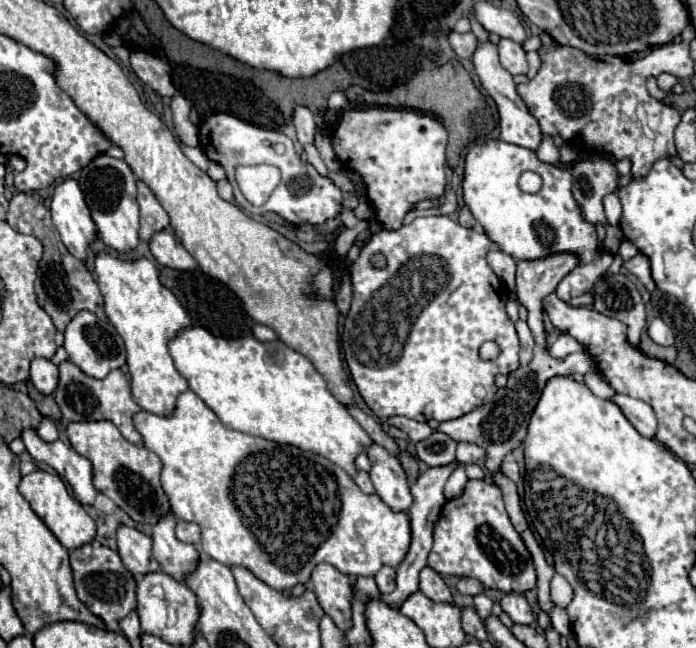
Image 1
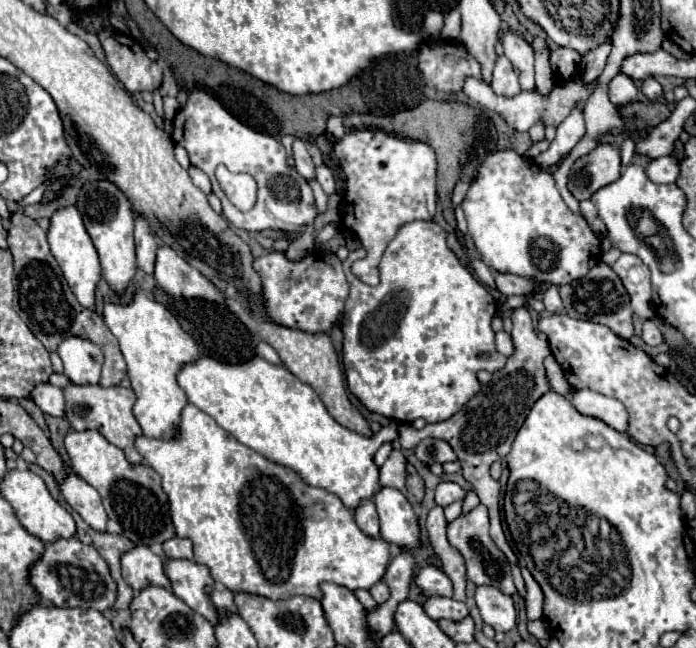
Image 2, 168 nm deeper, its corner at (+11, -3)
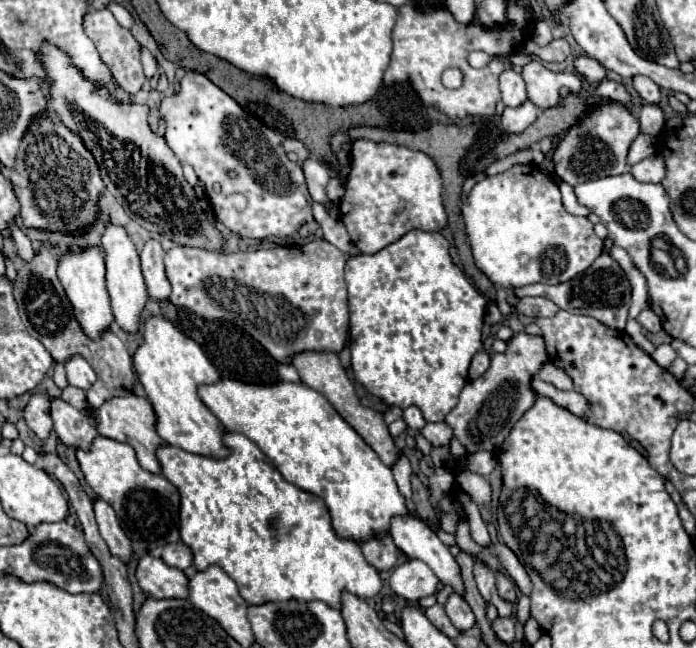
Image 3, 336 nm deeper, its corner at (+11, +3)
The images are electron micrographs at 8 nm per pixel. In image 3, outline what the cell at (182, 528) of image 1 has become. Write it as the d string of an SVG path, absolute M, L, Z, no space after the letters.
M178 541L178 543L168 543L168 545L164 547L162 559L164 559L168 565L184 571L184 569L188 569L188 567L192 565L192 551L190 551L190 547L184 545L182 541Z

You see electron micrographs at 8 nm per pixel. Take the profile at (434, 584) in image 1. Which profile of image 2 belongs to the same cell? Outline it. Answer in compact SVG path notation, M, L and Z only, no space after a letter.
M428 597L424 611L428 613L428 617L432 617L434 621L438 619L448 619L448 621L462 621L468 615L468 607L464 601L456 601L452 597Z

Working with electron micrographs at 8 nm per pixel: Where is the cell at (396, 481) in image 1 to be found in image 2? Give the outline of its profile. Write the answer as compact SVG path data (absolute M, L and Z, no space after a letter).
M382 487L374 501L380 515L382 539L402 549L420 547L420 525L408 499L398 489Z

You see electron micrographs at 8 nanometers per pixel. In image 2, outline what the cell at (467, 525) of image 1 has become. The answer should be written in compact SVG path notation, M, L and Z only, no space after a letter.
M478 505L474 511L468 515L460 515L456 521L448 525L448 541L452 547L456 547L464 559L466 559L466 577L476 583L476 585L492 585L500 589L504 595L514 595L516 587L512 583L512 573L510 573L510 563L506 561L504 553L494 545L488 533L488 509L484 505Z

